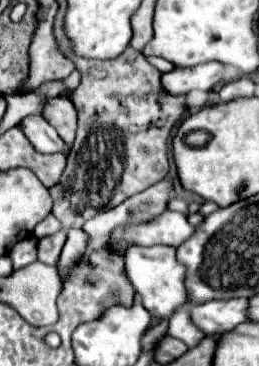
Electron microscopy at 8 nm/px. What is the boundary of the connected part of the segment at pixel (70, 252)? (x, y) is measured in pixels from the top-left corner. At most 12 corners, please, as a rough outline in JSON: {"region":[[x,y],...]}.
{"region":[[67,230],[59,258],[59,272],[77,264],[85,252],[85,234]]}

